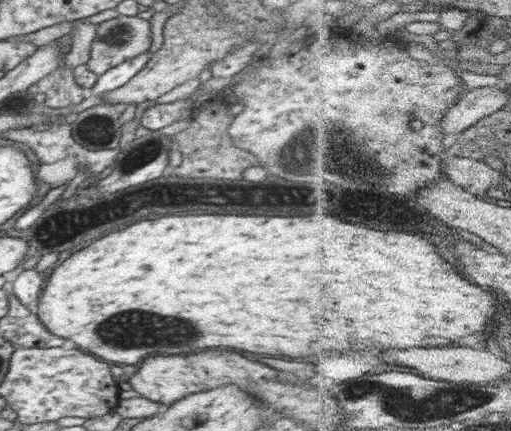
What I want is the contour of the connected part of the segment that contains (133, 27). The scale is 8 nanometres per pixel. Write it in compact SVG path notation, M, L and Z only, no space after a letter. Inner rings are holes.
M117 16L101 22L91 45L87 66L96 75L131 60L151 48L150 22L137 16Z

